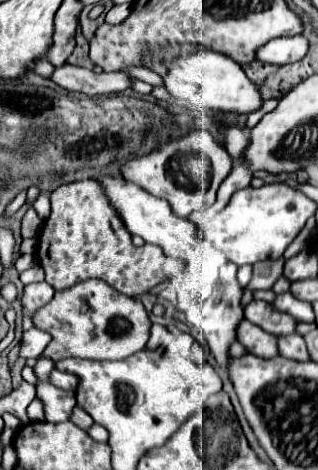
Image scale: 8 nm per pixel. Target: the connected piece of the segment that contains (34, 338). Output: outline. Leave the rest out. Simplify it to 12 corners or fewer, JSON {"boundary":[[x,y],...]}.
{"boundary":[[39,328],[23,332],[23,358],[39,358],[51,334]]}

